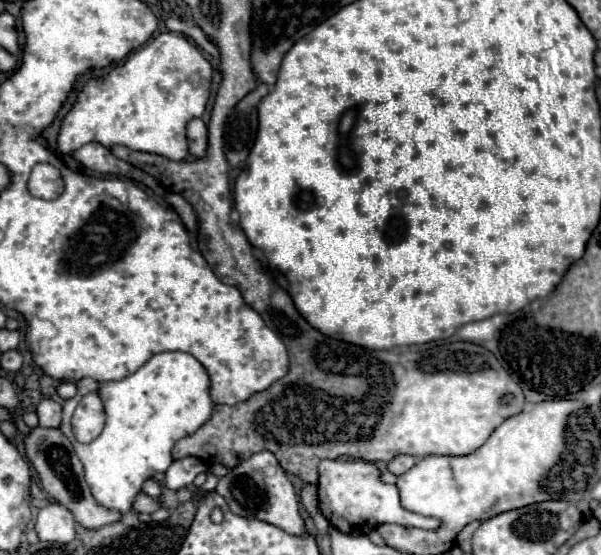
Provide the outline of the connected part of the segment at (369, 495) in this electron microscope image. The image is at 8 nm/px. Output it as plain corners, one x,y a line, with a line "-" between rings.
321,460
319,464
319,510
321,514
345,534
369,534
379,524
399,524
435,530
441,526
439,520
413,514
399,502
399,492
393,484
379,480
375,464
365,460

